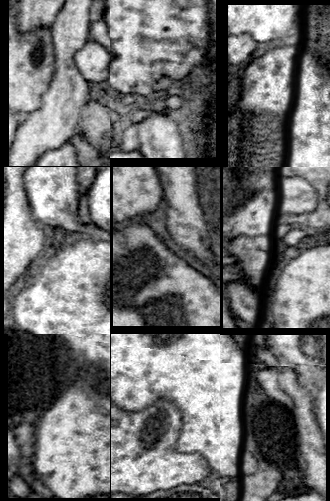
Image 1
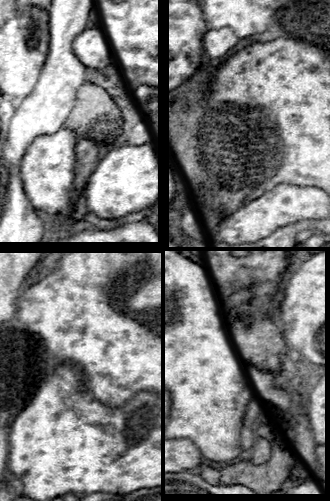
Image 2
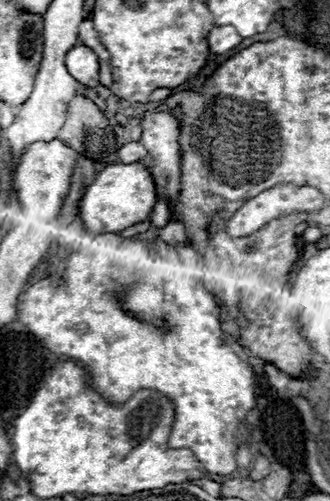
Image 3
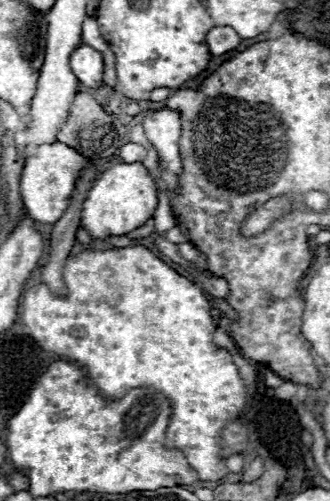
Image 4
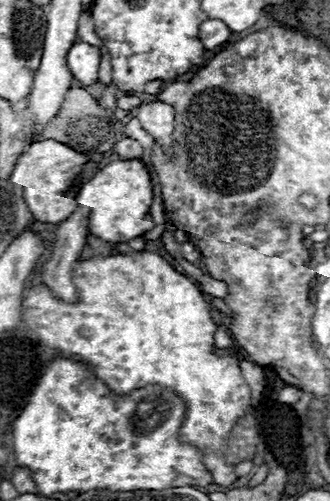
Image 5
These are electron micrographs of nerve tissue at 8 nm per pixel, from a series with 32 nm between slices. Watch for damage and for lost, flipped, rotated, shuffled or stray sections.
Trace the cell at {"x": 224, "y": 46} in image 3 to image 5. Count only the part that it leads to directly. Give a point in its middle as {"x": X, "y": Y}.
{"x": 212, "y": 33}

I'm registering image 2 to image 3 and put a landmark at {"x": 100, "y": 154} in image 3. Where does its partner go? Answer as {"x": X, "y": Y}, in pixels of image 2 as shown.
{"x": 106, "y": 139}

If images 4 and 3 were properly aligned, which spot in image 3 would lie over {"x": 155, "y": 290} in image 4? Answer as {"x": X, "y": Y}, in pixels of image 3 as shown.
{"x": 162, "y": 291}

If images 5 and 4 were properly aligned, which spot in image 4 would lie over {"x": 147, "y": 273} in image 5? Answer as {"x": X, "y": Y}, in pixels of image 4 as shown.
{"x": 137, "y": 271}

